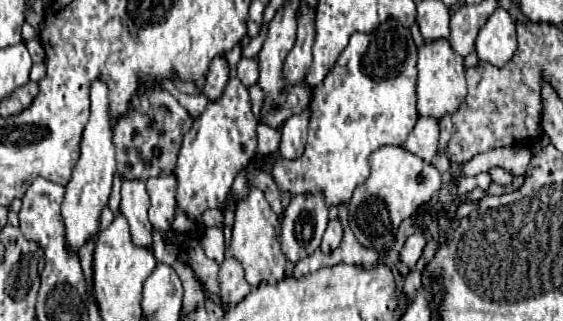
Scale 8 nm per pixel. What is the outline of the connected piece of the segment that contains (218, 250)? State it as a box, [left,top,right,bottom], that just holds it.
[205,227,225,263]

